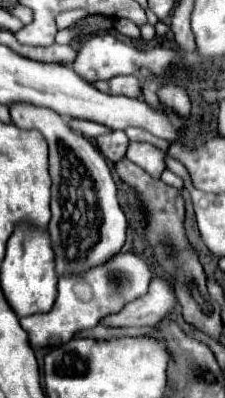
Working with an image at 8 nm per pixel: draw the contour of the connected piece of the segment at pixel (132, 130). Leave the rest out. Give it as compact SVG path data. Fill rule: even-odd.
M129 127L125 130L125 133L130 141L138 142L149 142L149 143L159 143L159 147L164 147L167 149L168 142L164 139L157 138L143 129L137 127Z

